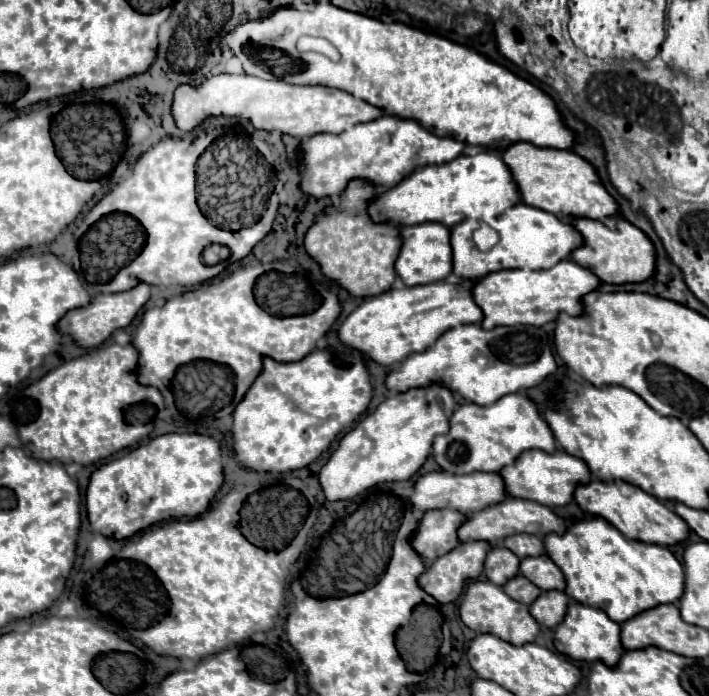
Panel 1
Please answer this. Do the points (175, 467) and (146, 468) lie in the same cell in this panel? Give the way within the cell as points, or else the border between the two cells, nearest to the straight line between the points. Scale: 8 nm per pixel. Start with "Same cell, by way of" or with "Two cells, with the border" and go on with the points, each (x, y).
Same cell, by way of (161, 468)

